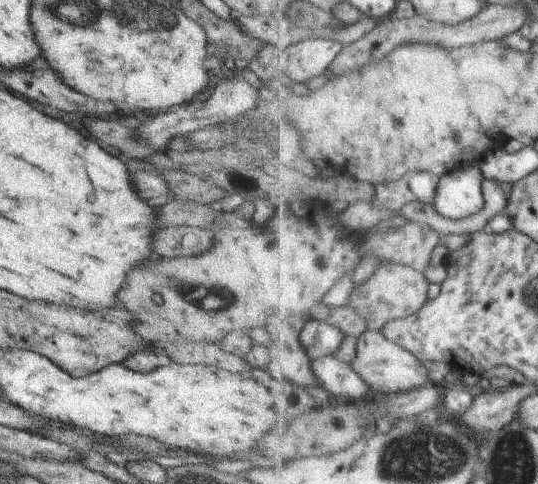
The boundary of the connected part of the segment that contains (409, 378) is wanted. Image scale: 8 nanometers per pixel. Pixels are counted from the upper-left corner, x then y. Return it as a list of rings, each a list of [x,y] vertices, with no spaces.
[[[370,328],[357,338],[355,358],[351,361],[352,368],[361,374],[369,389],[370,395],[387,395],[398,391],[409,391],[418,387],[423,387],[429,379],[429,372],[424,362],[413,357],[412,353],[389,341],[381,330]]]

